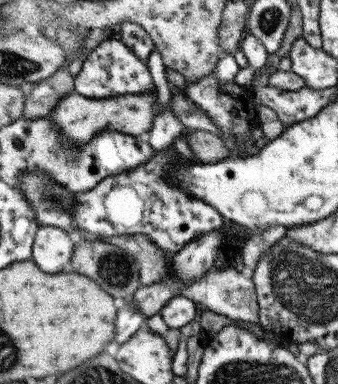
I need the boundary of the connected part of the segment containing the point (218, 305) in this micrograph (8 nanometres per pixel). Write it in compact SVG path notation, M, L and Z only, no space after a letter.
M214 267L205 276L196 280L195 283L185 287L185 289L181 289L181 293L177 296L189 298L189 300L205 306L207 310L231 320L259 325L259 306L254 283L252 278L243 271L239 272L231 267L224 269Z

